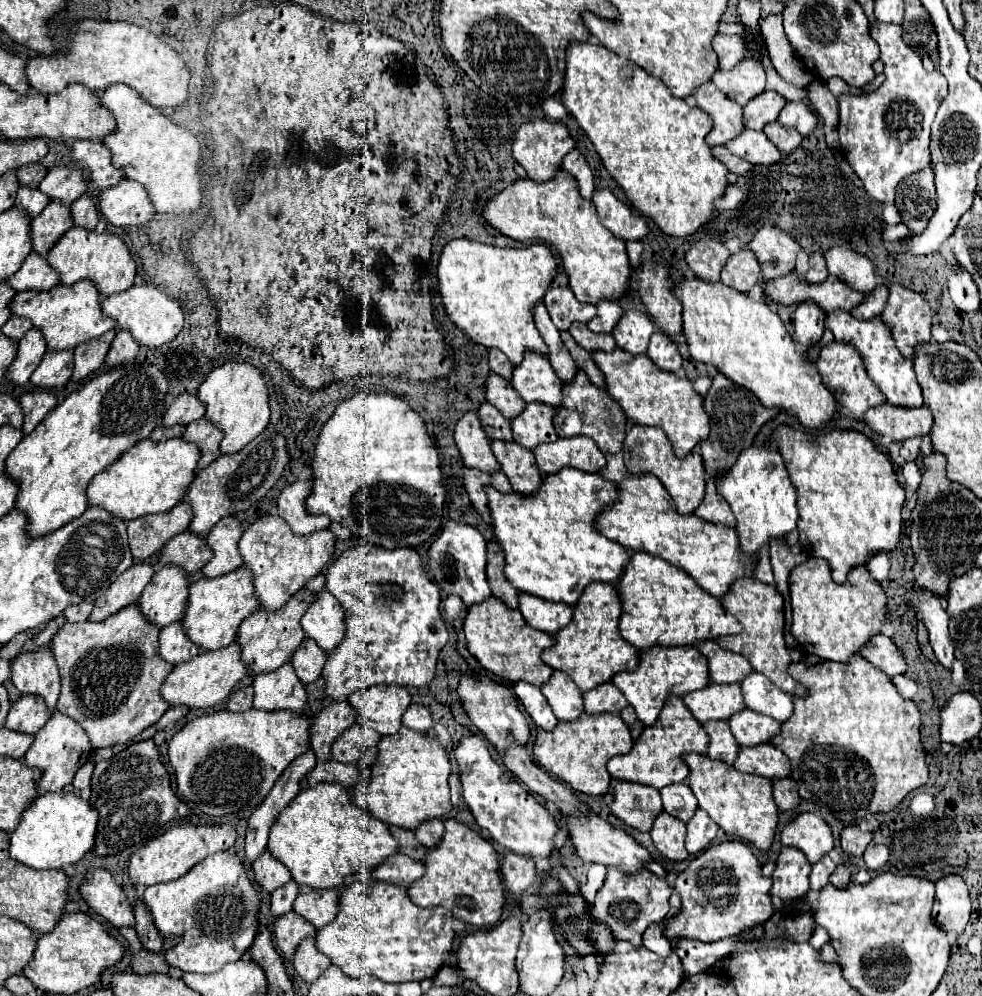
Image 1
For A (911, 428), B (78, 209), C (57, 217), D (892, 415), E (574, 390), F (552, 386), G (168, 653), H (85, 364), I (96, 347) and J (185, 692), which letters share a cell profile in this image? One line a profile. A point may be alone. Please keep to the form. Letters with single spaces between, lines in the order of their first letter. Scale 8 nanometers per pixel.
A D
B
C
E
F
G
H I
J

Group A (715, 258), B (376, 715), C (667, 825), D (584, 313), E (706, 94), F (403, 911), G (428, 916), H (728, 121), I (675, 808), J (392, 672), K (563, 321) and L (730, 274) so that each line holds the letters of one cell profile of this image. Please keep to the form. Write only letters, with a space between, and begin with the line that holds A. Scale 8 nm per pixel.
A
B
C
D K
E H
F G
I
J
L

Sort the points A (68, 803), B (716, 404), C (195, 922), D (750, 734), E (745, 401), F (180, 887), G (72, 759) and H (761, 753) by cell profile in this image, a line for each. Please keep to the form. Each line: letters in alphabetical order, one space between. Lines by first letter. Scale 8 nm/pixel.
A
B E
C F
D
G
H

